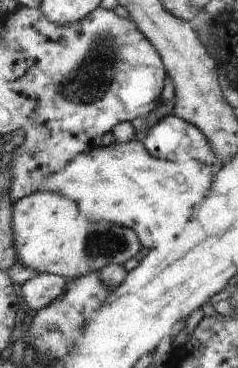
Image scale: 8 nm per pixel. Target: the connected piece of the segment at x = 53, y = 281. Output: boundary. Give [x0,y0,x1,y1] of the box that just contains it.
[22,273,65,312]

